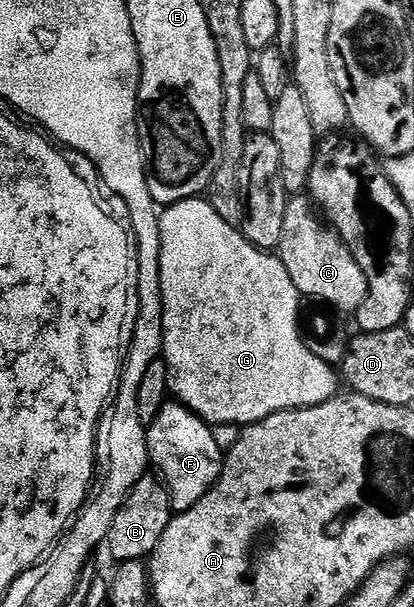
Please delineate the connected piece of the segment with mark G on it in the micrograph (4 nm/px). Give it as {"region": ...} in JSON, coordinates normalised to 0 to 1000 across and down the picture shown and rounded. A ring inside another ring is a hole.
{"region":[[[464,325],[401,338],[386,354],[394,593],[408,613],[408,647],[514,703],[606,703],[621,694],[647,694],[657,680],[802,662],[819,647],[816,610],[742,578],[717,530],[732,491],[676,422],[621,410],[500,328]]]}

